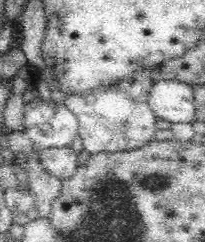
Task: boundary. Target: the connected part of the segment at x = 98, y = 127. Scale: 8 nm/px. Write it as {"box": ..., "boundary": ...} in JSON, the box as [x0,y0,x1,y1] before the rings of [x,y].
{"box":[65,72,156,155],"boundary":[[[138,72],[131,82],[120,82],[91,92],[86,98],[70,95],[65,106],[78,121],[77,136],[82,139],[82,149],[90,155],[131,151],[154,140],[156,117],[146,104],[146,94],[153,84],[152,73]]]}

